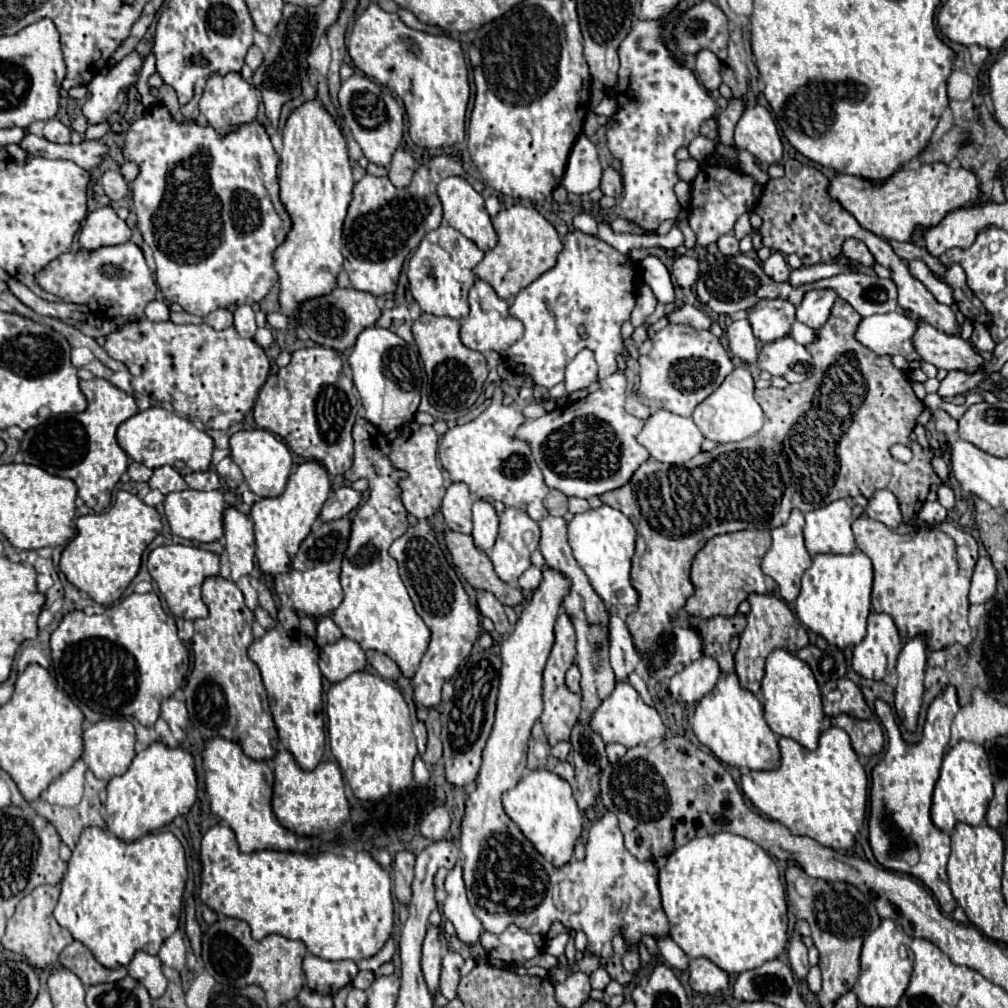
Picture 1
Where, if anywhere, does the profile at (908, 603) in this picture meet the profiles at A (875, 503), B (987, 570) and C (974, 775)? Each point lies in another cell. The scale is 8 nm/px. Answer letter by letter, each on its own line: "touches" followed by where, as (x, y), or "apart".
A: touches (879, 521)
B: touches (969, 591)
C: apart

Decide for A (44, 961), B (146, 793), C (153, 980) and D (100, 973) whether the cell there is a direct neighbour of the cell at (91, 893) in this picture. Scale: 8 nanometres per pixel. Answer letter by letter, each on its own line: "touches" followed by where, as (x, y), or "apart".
A: touches (57, 920)
B: touches (133, 840)
C: touches (141, 951)
D: touches (97, 959)

